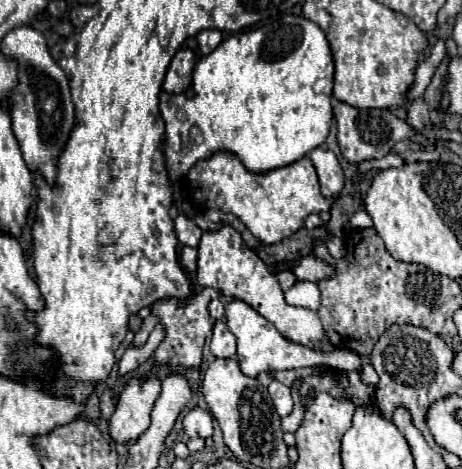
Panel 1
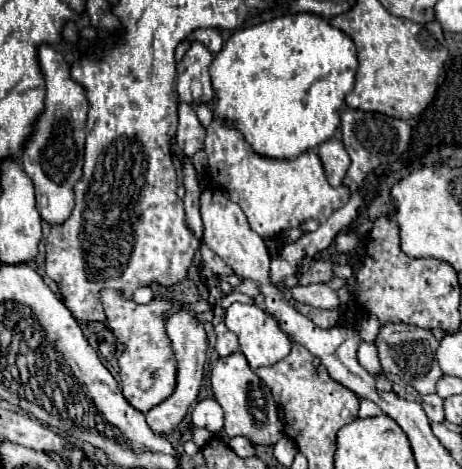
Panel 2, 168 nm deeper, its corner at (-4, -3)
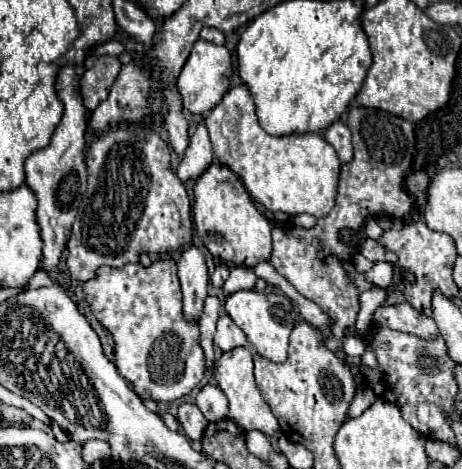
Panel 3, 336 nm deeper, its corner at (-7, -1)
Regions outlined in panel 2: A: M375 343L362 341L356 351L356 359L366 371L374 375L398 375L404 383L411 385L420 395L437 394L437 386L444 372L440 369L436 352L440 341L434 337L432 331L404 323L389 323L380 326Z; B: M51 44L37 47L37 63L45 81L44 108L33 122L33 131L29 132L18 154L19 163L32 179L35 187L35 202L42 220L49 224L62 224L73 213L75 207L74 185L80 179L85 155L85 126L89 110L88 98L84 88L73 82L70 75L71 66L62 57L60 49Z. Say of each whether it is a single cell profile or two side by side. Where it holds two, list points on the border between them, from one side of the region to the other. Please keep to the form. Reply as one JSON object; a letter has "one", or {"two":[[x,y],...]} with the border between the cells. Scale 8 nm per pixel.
{"A":{"two":[[375,343],[378,358],[382,372]]},"B":"one"}

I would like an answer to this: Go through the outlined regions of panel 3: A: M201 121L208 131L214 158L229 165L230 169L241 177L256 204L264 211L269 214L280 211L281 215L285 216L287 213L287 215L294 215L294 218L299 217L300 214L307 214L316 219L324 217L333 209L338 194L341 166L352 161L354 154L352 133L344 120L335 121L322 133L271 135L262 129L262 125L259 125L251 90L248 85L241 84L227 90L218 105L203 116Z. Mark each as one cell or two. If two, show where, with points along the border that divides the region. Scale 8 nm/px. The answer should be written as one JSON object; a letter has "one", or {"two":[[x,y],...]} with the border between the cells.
{"A":{"two":[[322,133],[322,136],[334,149],[342,163]]}}

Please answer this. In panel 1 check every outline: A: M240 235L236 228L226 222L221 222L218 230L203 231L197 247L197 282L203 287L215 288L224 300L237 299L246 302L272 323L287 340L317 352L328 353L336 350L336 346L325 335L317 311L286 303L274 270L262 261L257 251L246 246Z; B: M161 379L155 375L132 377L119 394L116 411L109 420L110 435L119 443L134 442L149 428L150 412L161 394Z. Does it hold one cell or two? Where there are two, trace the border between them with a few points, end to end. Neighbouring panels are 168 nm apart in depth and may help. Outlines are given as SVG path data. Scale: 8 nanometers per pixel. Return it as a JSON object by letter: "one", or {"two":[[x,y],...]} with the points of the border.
{"A":"one","B":"one"}

